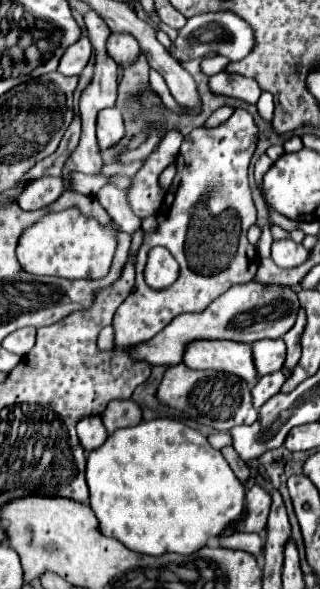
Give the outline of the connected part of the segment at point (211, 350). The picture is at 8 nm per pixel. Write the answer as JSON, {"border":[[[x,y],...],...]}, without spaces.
{"border":[[[211,339],[191,341],[185,347],[183,363],[189,369],[213,369],[233,373],[245,381],[253,381],[257,377],[251,345],[237,341],[211,341]]]}

